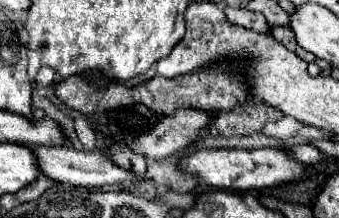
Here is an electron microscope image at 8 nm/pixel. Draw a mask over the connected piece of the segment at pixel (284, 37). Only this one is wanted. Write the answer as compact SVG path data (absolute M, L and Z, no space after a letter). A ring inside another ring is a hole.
M274 27L272 37L276 37L282 45L286 45L286 49L294 51L294 53L296 53L298 57L302 57L304 61L314 61L314 59L316 59L312 53L304 51L304 49L294 41L294 33L292 33L292 29L290 29L290 27Z

